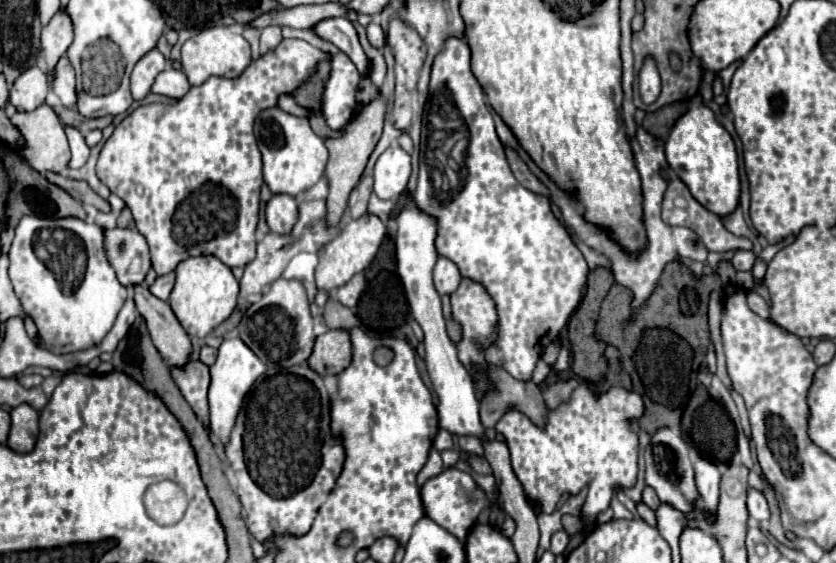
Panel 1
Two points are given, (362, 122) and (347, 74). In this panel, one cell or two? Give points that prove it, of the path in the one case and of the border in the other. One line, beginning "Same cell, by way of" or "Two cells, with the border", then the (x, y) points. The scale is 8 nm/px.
Two cells, with the border (344, 130), (345, 127), (352, 121), (352, 118), (354, 118), (354, 116), (357, 114), (357, 111), (359, 110), (360, 106)

